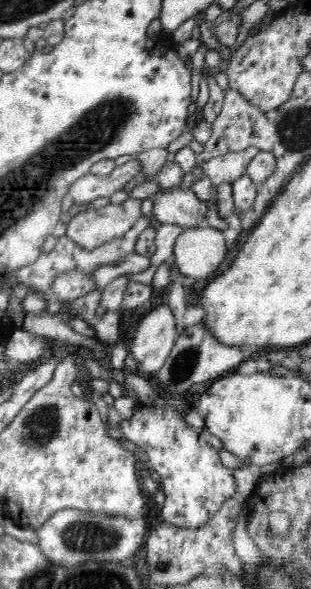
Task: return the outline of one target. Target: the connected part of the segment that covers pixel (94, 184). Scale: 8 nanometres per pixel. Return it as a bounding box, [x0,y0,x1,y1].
[61,157,142,215]

